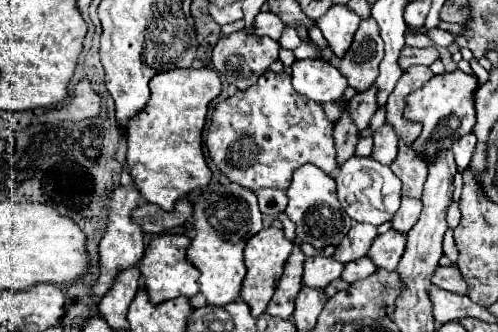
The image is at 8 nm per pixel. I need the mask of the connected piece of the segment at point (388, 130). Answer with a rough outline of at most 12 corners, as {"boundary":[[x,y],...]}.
{"boundary":[[389,124],[373,134],[371,156],[389,166],[397,156],[397,136]]}

